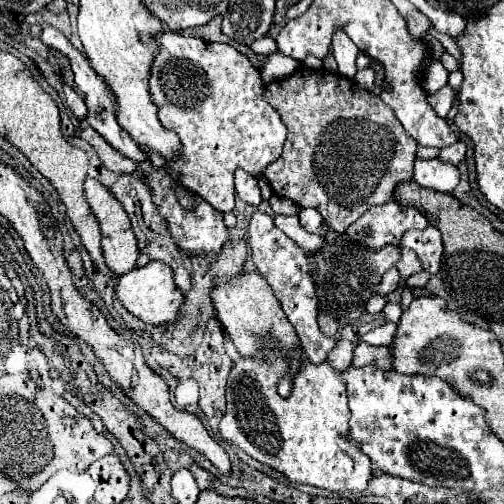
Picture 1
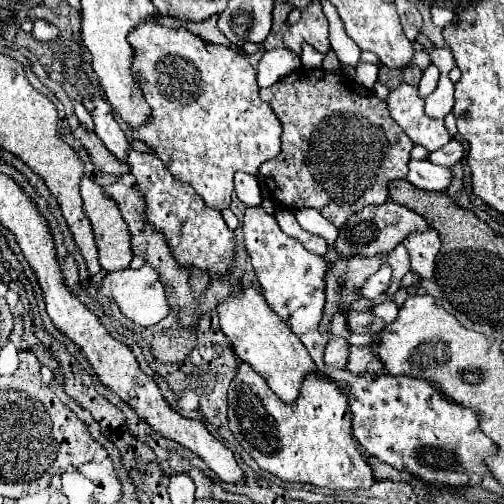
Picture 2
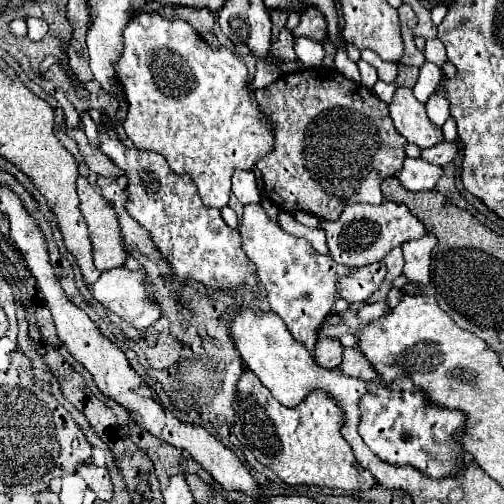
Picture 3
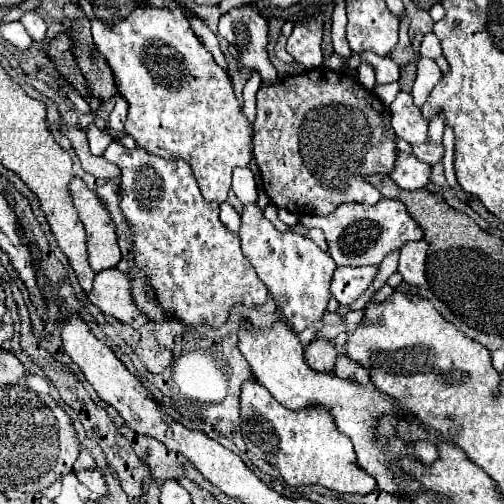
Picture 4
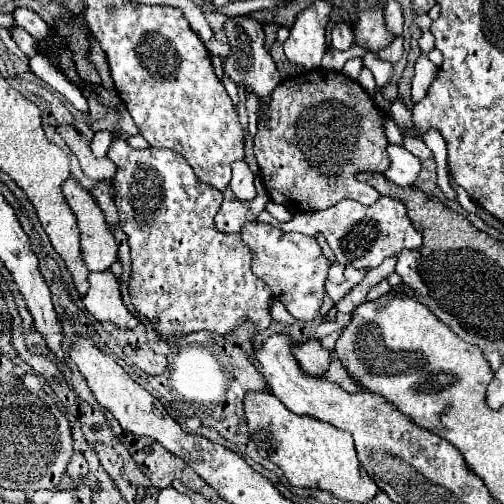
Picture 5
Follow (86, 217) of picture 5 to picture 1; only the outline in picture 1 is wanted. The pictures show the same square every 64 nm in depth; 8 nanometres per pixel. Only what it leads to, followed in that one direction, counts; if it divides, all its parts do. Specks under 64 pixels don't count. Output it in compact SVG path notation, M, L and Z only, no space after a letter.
M88 178L84 184L86 190L86 200L92 206L92 212L96 214L96 218L100 220L100 228L102 228L102 248L104 248L104 256L106 256L106 264L108 268L112 268L116 274L124 274L136 268L136 260L140 256L140 248L138 248L138 240L132 232L132 224L128 220L128 214L124 212L124 206L120 202L116 202L116 198L112 196L112 192L102 186L98 180Z

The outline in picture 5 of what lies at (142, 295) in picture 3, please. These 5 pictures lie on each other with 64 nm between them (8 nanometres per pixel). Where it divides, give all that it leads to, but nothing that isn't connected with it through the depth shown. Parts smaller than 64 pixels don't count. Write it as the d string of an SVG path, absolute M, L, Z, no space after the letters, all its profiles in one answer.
M110 270L90 274L90 290L82 302L88 312L102 322L112 320L120 328L136 328L140 324L140 318L130 314L122 302L120 278L116 278Z

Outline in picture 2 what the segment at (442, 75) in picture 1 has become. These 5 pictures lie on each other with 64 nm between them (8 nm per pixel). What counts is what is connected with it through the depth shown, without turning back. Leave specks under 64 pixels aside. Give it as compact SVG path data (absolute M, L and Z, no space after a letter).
M430 64L430 66L424 70L422 80L420 80L420 84L418 84L418 92L420 92L422 98L426 98L428 94L432 94L432 92L436 90L438 78L440 78L440 70L438 70L434 64Z

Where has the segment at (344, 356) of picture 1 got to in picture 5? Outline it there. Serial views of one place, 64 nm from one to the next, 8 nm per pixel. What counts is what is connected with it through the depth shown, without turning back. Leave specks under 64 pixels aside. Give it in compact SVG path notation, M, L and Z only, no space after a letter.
M308 340L302 346L296 346L296 360L300 360L300 366L310 374L310 376L322 376L326 374L330 360L332 360L332 350L326 350L320 340Z

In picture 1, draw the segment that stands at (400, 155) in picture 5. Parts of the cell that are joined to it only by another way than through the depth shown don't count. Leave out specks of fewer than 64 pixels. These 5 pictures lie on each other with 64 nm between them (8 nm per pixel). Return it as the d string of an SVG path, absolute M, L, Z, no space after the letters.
M438 158L416 160L414 182L418 182L424 188L452 192L460 182L460 170L452 162L444 162Z

